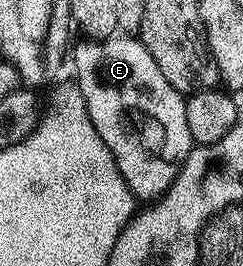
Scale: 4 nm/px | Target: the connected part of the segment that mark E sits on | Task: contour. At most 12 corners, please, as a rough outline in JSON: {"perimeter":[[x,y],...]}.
{"perimeter":[[130,35],[83,42],[89,118],[131,193],[191,153],[184,93]]}

